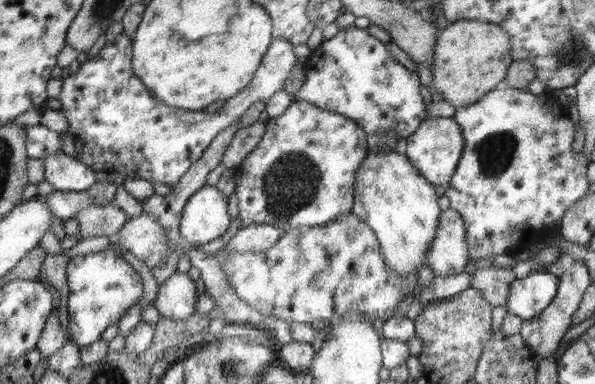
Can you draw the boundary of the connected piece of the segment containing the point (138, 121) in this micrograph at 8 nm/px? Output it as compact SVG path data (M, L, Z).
M120 33L109 43L105 43L99 53L81 63L75 74L69 74L62 79L61 112L69 127L65 132L74 139L77 159L92 167L95 171L117 172L124 178L143 178L147 182L163 182L173 185L179 181L193 164L204 156L204 150L212 144L221 132L236 124L257 101L267 102L273 95L285 88L285 80L289 78L293 66L298 58L295 46L285 39L275 39L265 54L263 64L257 69L248 88L232 99L227 99L220 112L209 114L207 111L182 110L162 104L153 91L141 82L140 77L133 70L132 65L132 37L127 33Z

